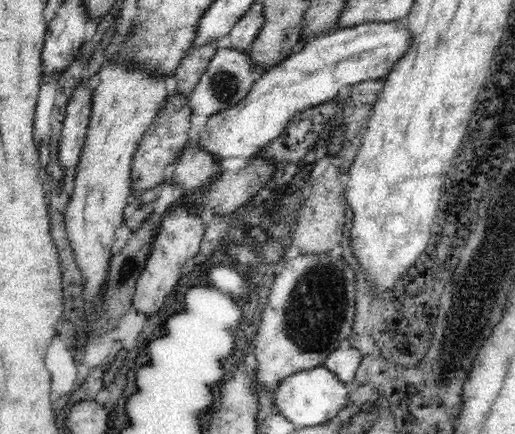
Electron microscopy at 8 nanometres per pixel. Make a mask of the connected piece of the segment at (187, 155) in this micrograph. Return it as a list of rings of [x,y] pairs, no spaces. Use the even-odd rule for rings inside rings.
[[[198,145],[185,146],[172,166],[174,166],[174,172],[169,184],[183,186],[181,197],[200,194],[206,186],[210,186],[218,178],[222,170],[210,153],[206,153],[206,149],[200,149]]]

